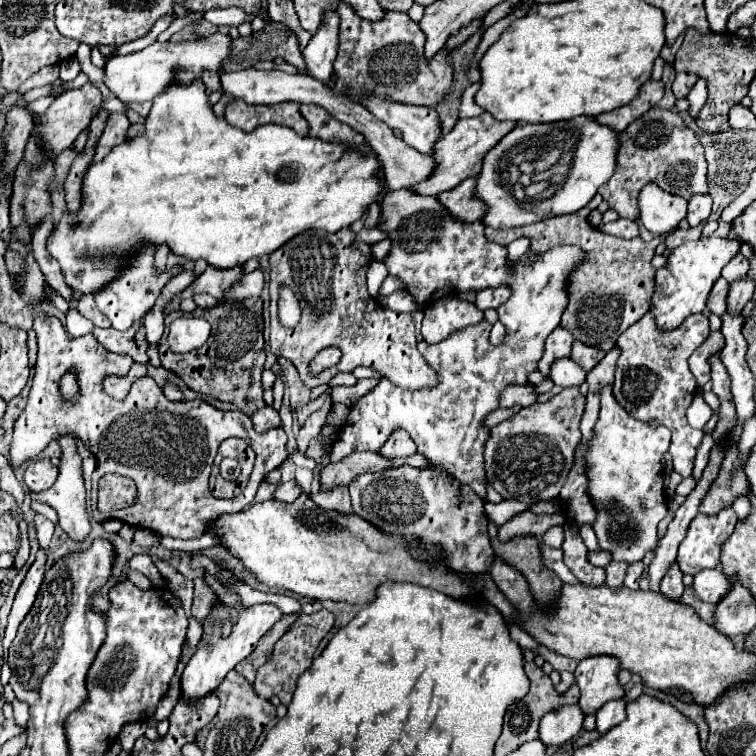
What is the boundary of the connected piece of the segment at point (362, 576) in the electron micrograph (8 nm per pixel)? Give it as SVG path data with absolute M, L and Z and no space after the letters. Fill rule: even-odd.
M300 494L292 504L268 500L268 502L254 504L248 510L242 510L236 514L224 514L220 516L220 520L216 520L216 524L212 524L212 528L208 528L208 534L216 538L216 546L224 546L234 558L238 558L244 570L252 574L260 584L266 584L268 588L292 590L300 596L308 596L316 600L340 600L348 604L368 604L370 600L374 600L376 588L386 580L418 584L424 588L444 592L452 598L476 594L448 568L428 566L424 562L414 560L406 550L414 542L412 538L386 536L378 532L378 528L374 528L370 522L366 522L364 518L356 514L342 516L338 512L328 512L316 506L306 494Z

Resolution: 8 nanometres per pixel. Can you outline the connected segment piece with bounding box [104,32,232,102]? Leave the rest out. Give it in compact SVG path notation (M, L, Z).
M216 32L206 38L184 40L184 42L154 42L140 52L126 56L112 56L104 66L104 84L122 100L122 102L146 102L154 100L180 80L180 84L188 84L192 80L202 78L202 72L220 72L224 60L232 56L232 38L228 34Z

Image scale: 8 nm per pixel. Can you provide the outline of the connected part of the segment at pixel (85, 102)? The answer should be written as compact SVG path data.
M90 82L84 84L82 88L68 90L64 94L60 94L56 98L56 102L44 114L40 114L40 118L38 118L38 122L40 122L38 132L40 132L44 154L50 156L50 158L56 158L64 148L72 146L74 140L78 138L78 134L84 128L88 128L88 124L92 122L92 118L100 110L100 106L102 106L102 92Z

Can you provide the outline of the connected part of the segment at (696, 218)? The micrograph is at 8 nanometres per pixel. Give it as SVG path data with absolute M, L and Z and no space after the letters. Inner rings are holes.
M692 196L692 200L688 200L686 220L690 222L690 226L700 226L708 220L710 210L712 210L712 198L710 196Z

